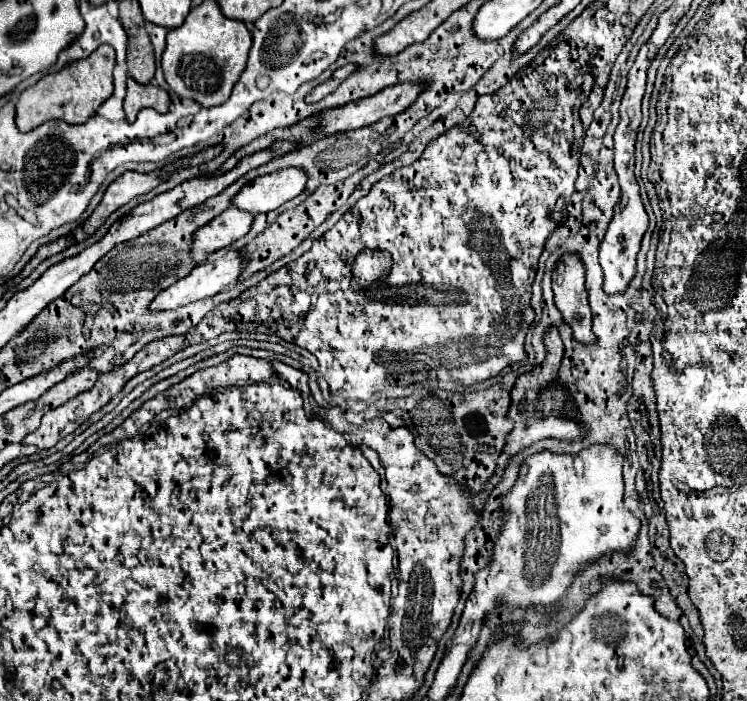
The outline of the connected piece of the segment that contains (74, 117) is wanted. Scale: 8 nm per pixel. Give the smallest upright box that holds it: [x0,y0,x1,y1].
[16,44,114,132]

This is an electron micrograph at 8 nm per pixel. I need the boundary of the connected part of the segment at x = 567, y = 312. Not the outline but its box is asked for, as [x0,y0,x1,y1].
[552,254,594,344]

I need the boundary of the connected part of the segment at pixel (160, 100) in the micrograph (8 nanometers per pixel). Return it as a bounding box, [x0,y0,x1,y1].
[124,78,170,124]

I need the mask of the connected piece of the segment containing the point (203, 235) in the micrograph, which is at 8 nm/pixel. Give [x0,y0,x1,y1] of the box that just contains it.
[190,206,254,264]

